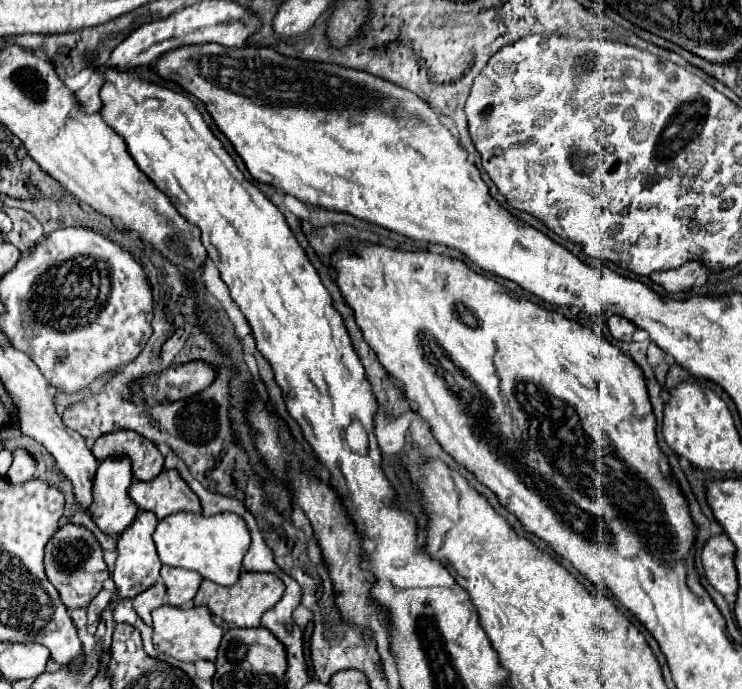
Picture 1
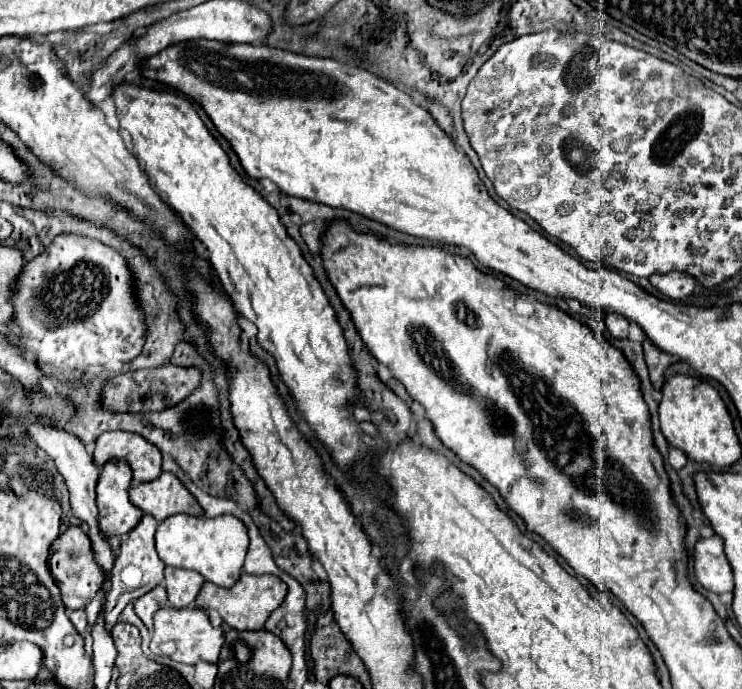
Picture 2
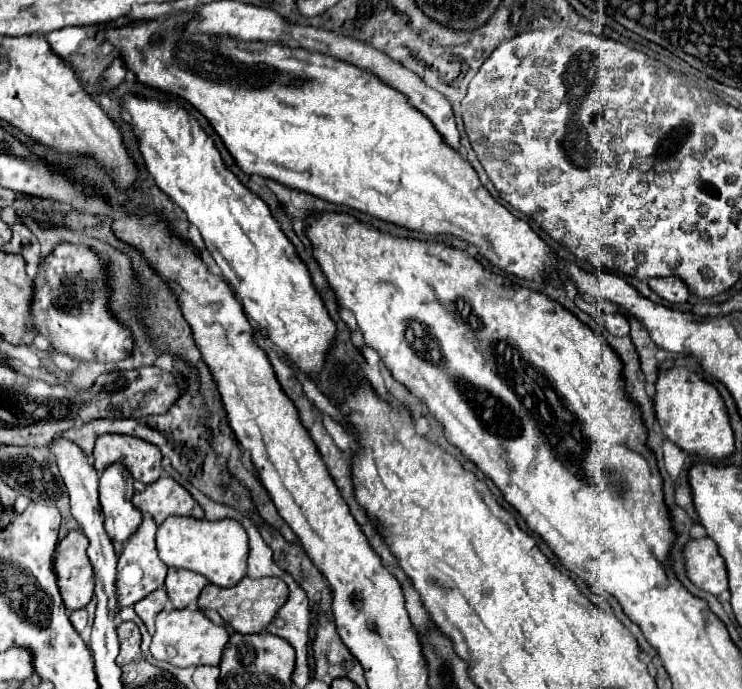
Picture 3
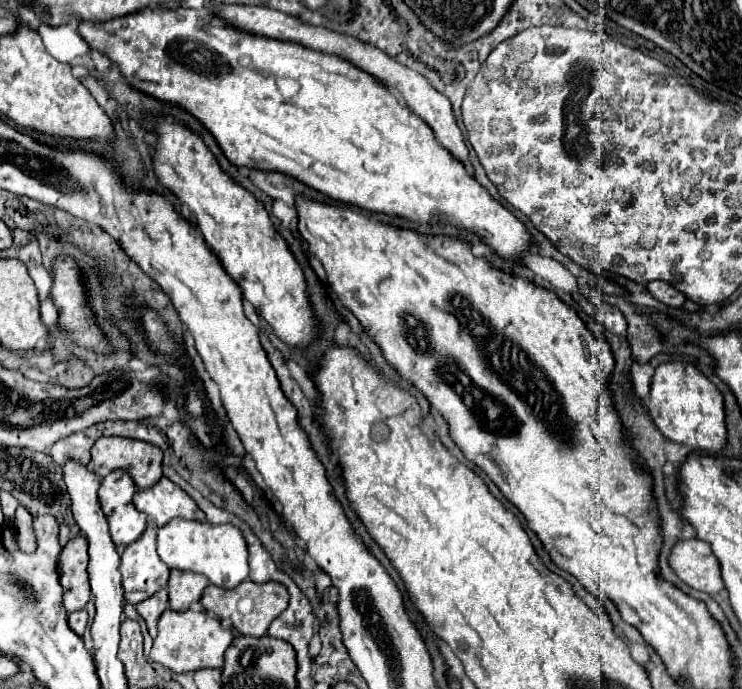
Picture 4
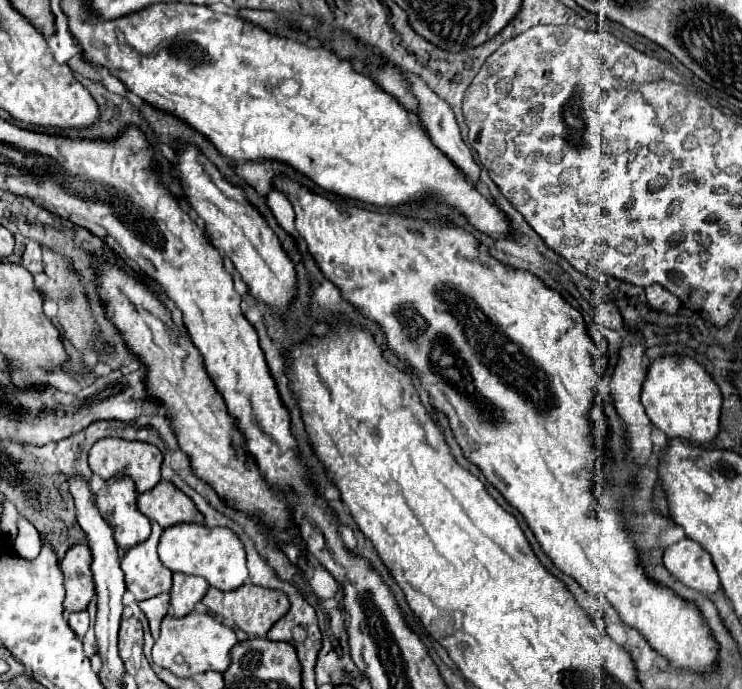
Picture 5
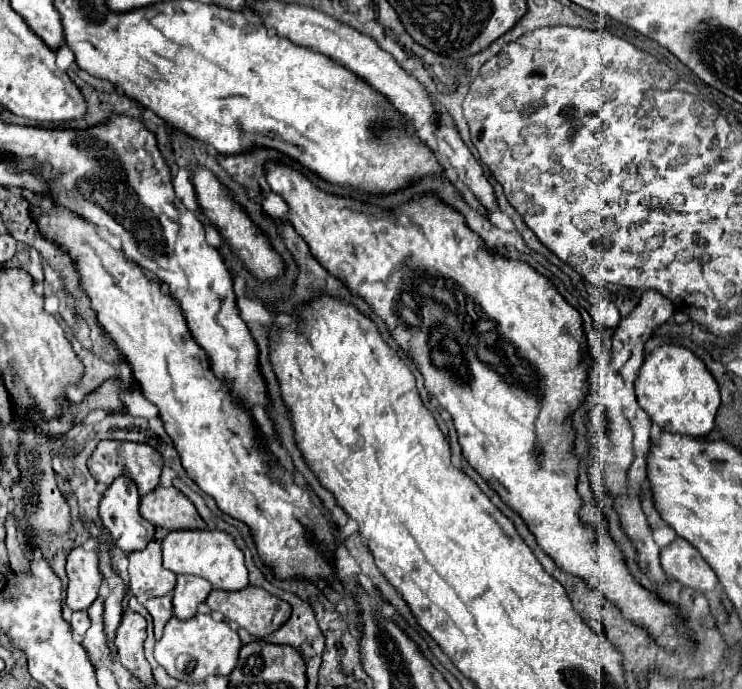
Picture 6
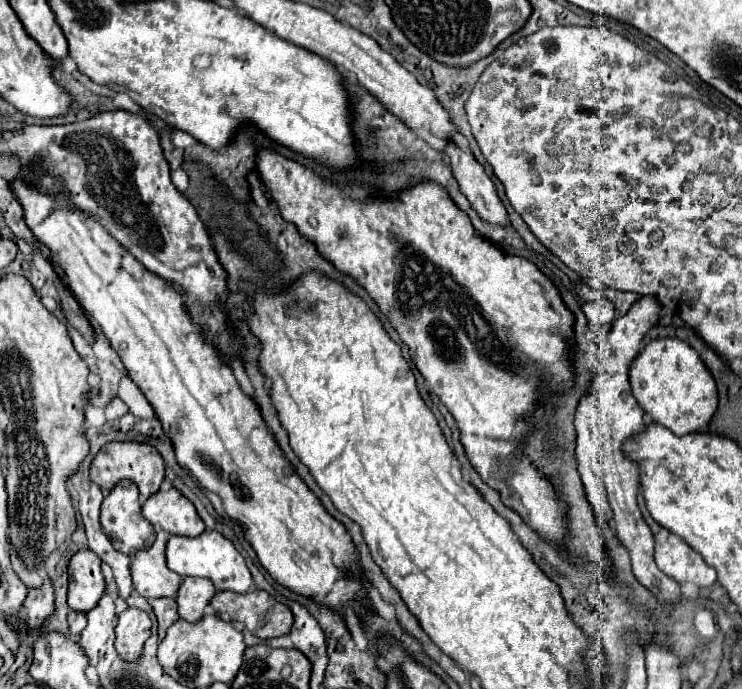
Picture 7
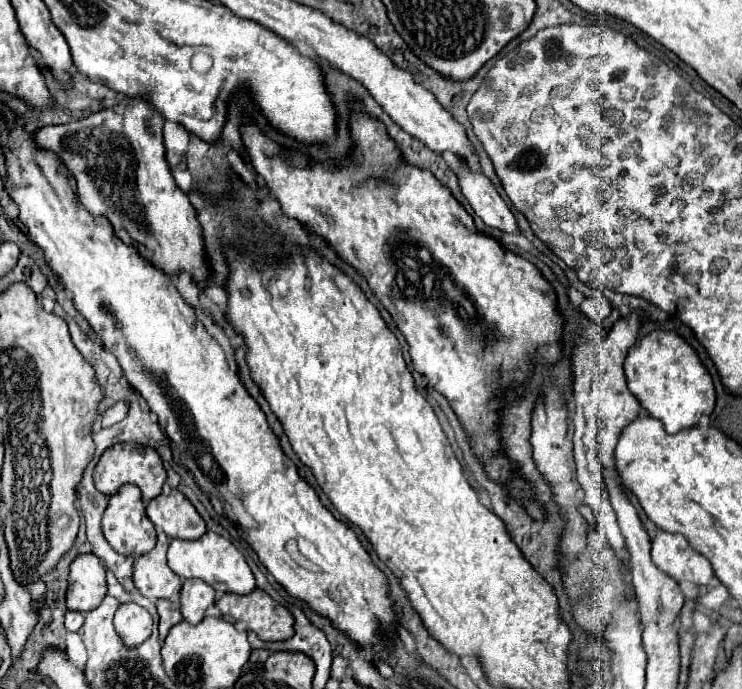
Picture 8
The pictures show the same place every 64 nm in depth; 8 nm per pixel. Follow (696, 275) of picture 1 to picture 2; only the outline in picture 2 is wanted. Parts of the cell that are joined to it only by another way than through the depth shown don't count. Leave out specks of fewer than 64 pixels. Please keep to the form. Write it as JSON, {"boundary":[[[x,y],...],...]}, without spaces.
{"boundary":[[[668,272],[668,274],[654,274],[650,276],[654,288],[658,288],[664,296],[672,300],[684,300],[698,288],[698,280],[686,272]]]}

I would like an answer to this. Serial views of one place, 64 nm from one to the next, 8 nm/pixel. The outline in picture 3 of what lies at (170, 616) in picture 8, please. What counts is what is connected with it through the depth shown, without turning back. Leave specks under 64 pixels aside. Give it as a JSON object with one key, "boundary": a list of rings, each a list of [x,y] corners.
{"boundary":[[[158,588],[158,590],[154,590],[150,596],[142,598],[138,604],[134,604],[136,614],[142,618],[142,622],[146,624],[146,628],[148,628],[150,634],[154,634],[154,618],[156,618],[156,614],[158,614],[160,610],[164,610],[166,602],[168,602],[166,590],[164,590],[164,588]]]}

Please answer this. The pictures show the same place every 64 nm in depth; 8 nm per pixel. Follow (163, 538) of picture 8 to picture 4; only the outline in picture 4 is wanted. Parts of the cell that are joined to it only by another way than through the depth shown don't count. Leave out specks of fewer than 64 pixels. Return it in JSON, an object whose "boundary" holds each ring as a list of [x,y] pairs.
{"boundary":[[[148,520],[142,536],[134,544],[128,544],[122,554],[120,574],[124,600],[128,604],[138,604],[166,588],[170,570],[156,554],[156,530],[154,520]]]}

